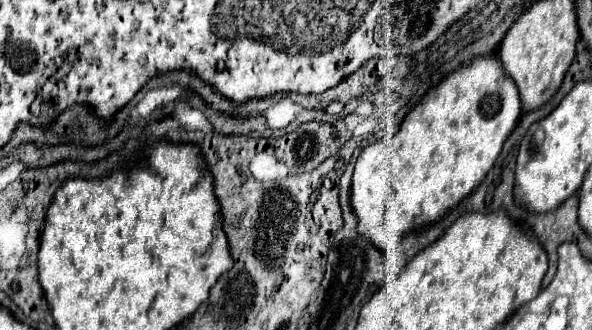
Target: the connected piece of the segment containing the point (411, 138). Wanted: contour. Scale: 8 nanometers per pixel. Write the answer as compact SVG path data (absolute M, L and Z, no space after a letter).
M482 55L468 65L452 71L438 87L430 89L426 97L404 117L400 129L392 139L380 139L362 149L352 177L352 209L358 217L358 229L388 251L394 239L400 239L418 225L438 221L450 207L468 197L492 169L504 141L516 127L522 115L522 103L516 85L504 73L498 55Z

